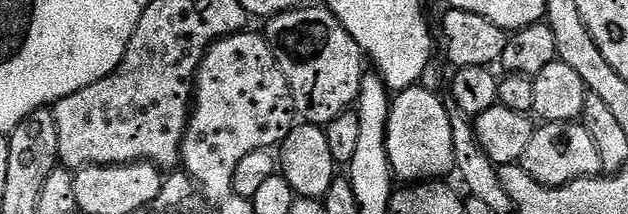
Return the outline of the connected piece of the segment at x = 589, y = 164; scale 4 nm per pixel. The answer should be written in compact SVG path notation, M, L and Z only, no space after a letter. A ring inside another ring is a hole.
M546 122L535 127L532 142L528 142L528 150L524 150L520 166L537 184L546 188L559 188L573 180L585 180L587 176L596 176L602 172L600 150L596 150L592 134L588 134L588 130L580 122Z

